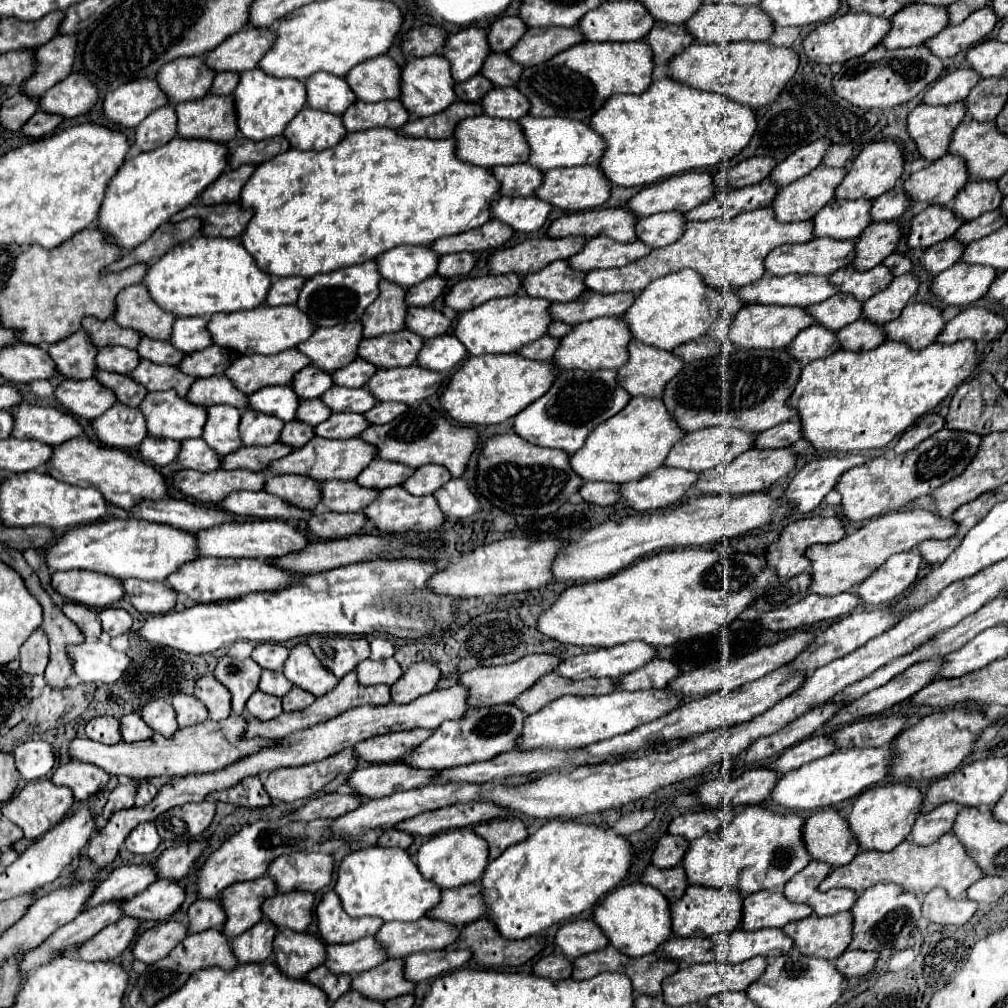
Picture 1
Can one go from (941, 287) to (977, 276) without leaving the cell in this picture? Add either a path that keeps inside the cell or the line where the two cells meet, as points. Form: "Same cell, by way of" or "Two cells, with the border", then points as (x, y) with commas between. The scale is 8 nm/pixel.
Same cell, by way of (975, 278)

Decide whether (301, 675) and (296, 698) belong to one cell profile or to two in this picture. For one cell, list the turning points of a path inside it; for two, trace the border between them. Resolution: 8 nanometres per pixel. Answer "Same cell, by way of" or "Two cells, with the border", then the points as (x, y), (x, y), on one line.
Two cells, with the border (293, 686), (298, 686), (300, 687), (300, 689), (305, 689), (306, 691), (312, 693), (314, 697), (317, 698)

